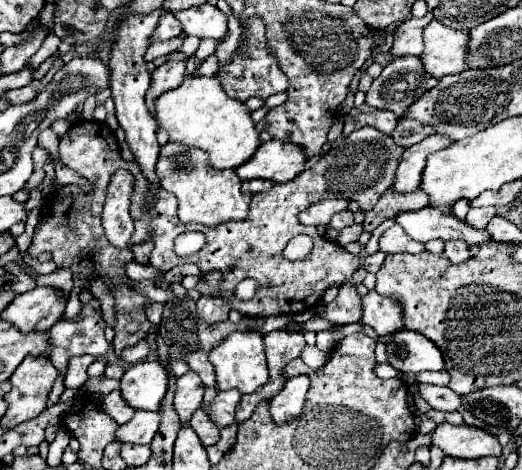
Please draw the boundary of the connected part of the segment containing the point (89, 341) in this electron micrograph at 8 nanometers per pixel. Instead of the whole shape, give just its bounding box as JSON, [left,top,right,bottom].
[49,303,109,375]

